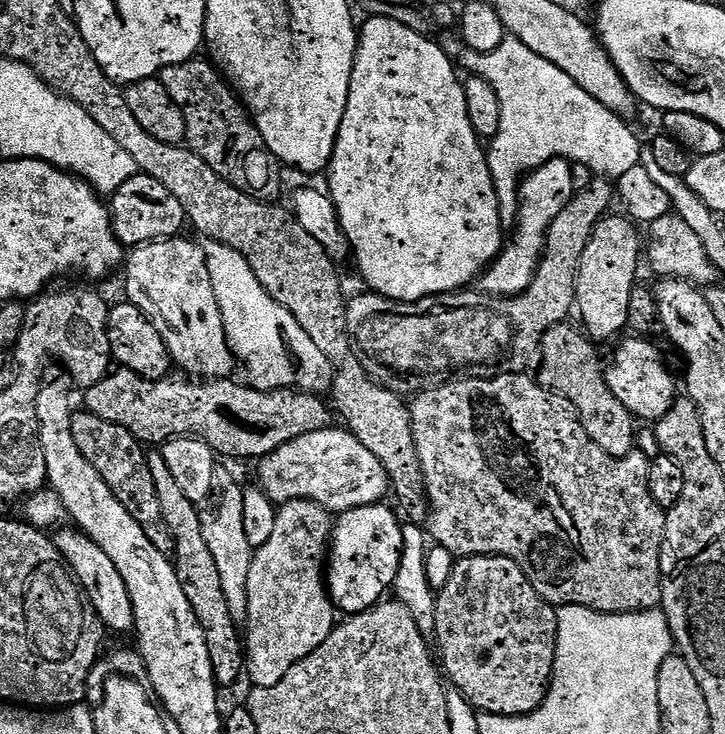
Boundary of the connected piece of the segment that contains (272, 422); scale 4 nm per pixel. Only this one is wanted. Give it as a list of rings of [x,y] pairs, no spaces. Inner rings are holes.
[[[120,368],[119,370],[112,370],[112,371],[109,371],[108,375],[104,376],[96,384],[92,384],[91,386],[89,386],[89,388],[83,389],[83,392],[82,392],[82,395],[84,395],[83,407],[86,409],[86,411],[90,415],[92,415],[98,419],[102,419],[102,420],[105,420],[106,422],[113,423],[116,426],[122,426],[123,430],[128,430],[130,432],[130,434],[133,436],[133,438],[136,441],[138,441],[141,445],[144,445],[144,446],[145,446],[145,444],[157,444],[157,446],[163,446],[163,445],[167,444],[169,440],[175,440],[177,438],[195,438],[197,440],[201,440],[202,443],[207,446],[207,448],[212,449],[213,453],[215,453],[215,455],[217,457],[223,458],[223,456],[229,456],[229,458],[232,460],[253,460],[253,462],[259,461],[261,458],[270,455],[271,452],[273,452],[274,450],[278,450],[278,446],[282,446],[286,442],[290,442],[291,440],[293,440],[294,438],[298,438],[302,434],[310,434],[311,432],[313,432],[314,430],[318,430],[319,428],[327,428],[327,427],[329,427],[329,424],[330,424],[330,420],[328,420],[329,409],[326,407],[326,404],[325,404],[326,409],[324,409],[324,404],[322,401],[320,401],[323,399],[321,399],[321,397],[316,394],[305,394],[302,392],[298,392],[298,391],[296,391],[295,388],[279,388],[278,390],[276,390],[274,392],[260,392],[257,390],[257,388],[251,387],[247,383],[244,383],[245,385],[244,384],[235,384],[235,382],[234,382],[235,379],[232,379],[232,378],[208,378],[208,379],[205,379],[203,382],[197,382],[195,379],[192,379],[192,378],[180,378],[180,379],[184,379],[184,380],[172,380],[172,379],[173,378],[165,378],[162,380],[144,380],[143,378],[141,378],[141,376],[139,376],[138,374],[134,374],[128,368]]]

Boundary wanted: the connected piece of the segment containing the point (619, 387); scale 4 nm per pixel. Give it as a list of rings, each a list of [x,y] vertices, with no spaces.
[[[637,336],[629,337],[630,338],[626,340],[621,339],[618,342],[621,343],[617,346],[612,356],[610,366],[607,365],[607,368],[605,369],[605,380],[616,400],[618,400],[622,406],[626,407],[628,412],[631,413],[633,417],[636,417],[641,421],[644,419],[649,420],[649,422],[655,422],[660,420],[665,416],[666,413],[669,412],[670,406],[672,406],[674,400],[677,399],[678,384],[677,381],[675,384],[671,372],[661,361],[662,358],[660,356],[659,350],[654,345],[652,345],[651,341]]]

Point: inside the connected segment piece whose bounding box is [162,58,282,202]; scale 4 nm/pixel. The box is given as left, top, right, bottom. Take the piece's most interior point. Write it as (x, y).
(219, 129)

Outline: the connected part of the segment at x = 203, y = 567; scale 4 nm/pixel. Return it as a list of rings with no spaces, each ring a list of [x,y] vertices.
[[[163,462],[151,465],[150,471],[154,490],[157,491],[158,504],[161,506],[161,518],[164,519],[173,538],[174,569],[177,580],[181,584],[182,594],[188,599],[192,614],[204,631],[217,685],[221,689],[228,688],[239,676],[245,675],[246,653],[242,647],[241,633],[239,631],[236,633],[236,624],[232,621],[231,610],[228,609],[231,608],[230,602],[221,590],[218,568],[214,566],[214,560],[210,558],[210,550],[206,550],[206,544],[202,538],[200,512],[197,505],[189,502],[182,494],[182,490],[178,490],[178,484],[174,482],[170,470],[166,470]]]

